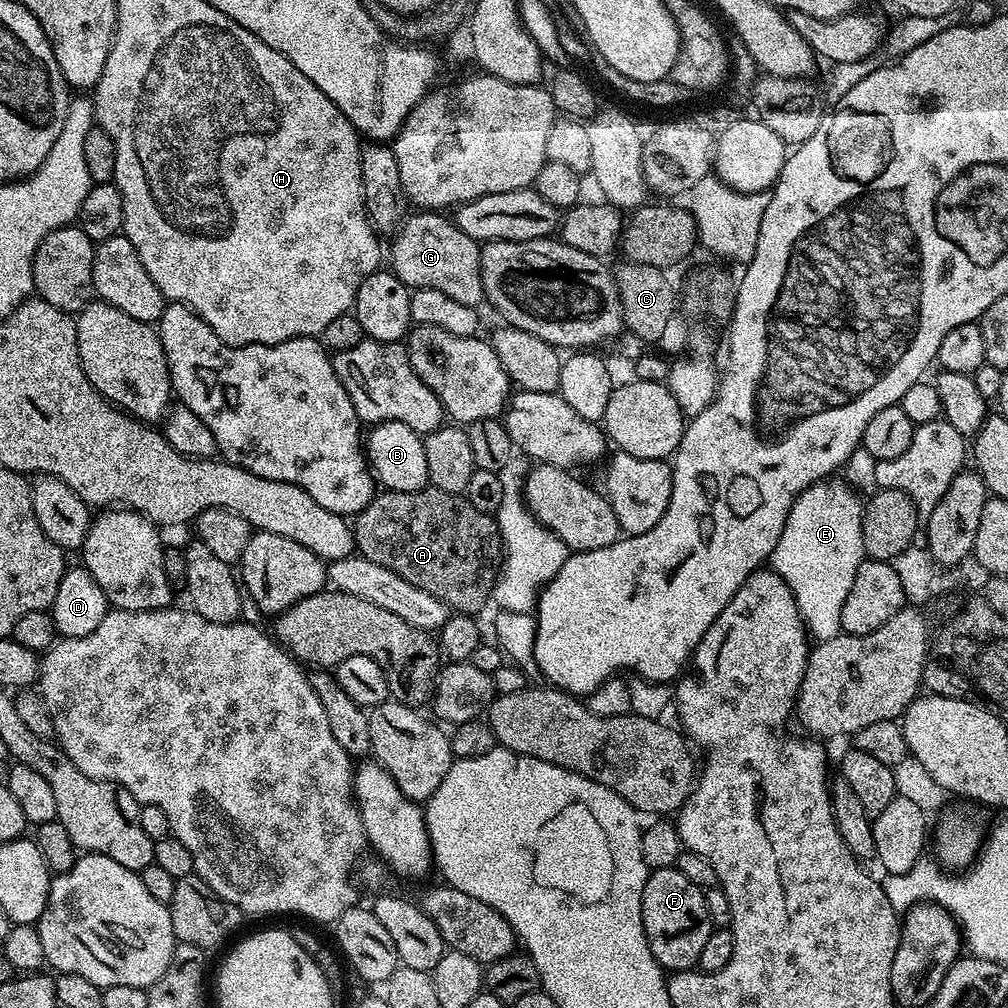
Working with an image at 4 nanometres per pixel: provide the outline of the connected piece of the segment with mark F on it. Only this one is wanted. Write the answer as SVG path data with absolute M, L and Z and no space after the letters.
M676 866L657 868L649 871L648 881L642 890L642 926L646 930L646 938L654 958L660 967L669 973L686 972L695 969L700 963L700 955L706 947L706 938L714 930L710 910L706 910L705 889L694 885Z

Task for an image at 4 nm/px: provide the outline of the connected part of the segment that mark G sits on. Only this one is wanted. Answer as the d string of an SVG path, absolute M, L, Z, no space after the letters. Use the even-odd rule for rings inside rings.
M420 210L415 214L417 216L409 215L400 225L400 231L395 233L391 271L409 289L442 290L442 294L454 298L454 302L476 308L479 300L485 299L480 273L481 245L474 238L462 234L460 227L439 211Z

